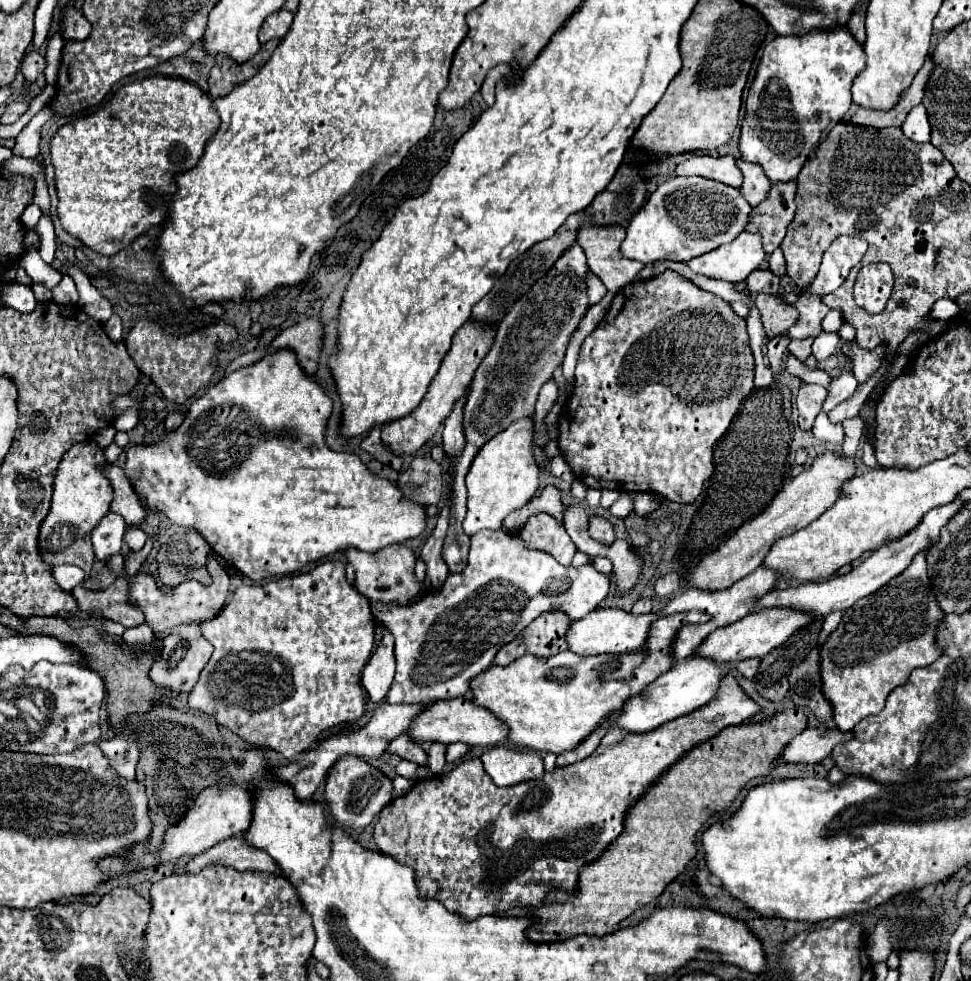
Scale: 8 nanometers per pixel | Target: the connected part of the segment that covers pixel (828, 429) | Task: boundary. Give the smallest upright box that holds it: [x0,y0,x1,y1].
[812,411,844,445]

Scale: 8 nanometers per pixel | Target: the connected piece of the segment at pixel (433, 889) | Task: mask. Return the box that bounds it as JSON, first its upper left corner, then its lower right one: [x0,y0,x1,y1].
[374,673,762,921]

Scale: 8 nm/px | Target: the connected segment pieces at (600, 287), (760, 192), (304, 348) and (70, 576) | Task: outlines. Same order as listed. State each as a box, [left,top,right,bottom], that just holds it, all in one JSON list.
[[588,271,606,303],[736,159,770,207],[266,317,322,375],[52,565,84,591]]

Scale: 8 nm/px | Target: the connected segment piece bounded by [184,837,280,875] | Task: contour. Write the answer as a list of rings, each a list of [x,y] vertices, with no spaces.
[[[240,837],[224,839],[216,843],[214,847],[210,847],[208,851],[194,855],[184,865],[184,869],[186,873],[198,873],[208,865],[224,865],[238,871],[266,871],[266,873],[276,873],[276,875],[280,873],[276,863],[266,853],[254,847],[248,847],[244,839]]]

